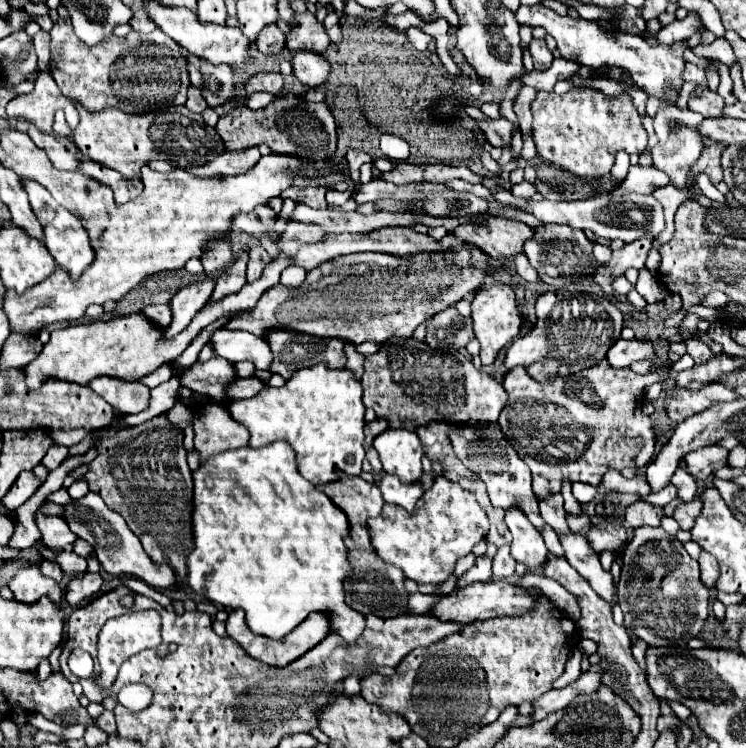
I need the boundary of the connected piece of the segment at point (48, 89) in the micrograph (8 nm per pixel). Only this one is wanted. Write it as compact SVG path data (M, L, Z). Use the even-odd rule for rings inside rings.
M41 72L35 80L35 90L31 94L13 98L6 106L6 113L8 117L27 118L37 126L37 130L47 134L51 132L53 116L57 108L63 109L69 126L73 128L79 124L73 100L61 94L61 90L55 86L55 80L51 78L49 72ZM76 118L77 122L73 122Z

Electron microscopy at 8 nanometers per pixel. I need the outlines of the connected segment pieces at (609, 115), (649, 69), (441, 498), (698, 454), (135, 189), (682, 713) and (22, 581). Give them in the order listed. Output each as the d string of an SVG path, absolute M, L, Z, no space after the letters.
M571 88L565 96L539 92L531 104L533 142L541 158L573 172L575 176L605 176L611 172L615 154L627 150L641 154L647 146L647 134L629 94L607 96L591 88Z
M533 4L533 6L521 6L515 12L515 18L519 24L527 24L531 28L545 28L547 34L551 34L557 40L557 50L561 52L563 58L579 62L583 66L619 66L631 72L633 82L637 88L641 88L647 96L659 98L663 106L675 106L675 102L669 102L665 96L665 86L671 84L673 88L683 86L683 70L685 64L681 64L683 52L689 48L687 40L673 42L669 46L655 48L655 44L645 42L643 36L637 34L625 34L625 32L605 32L599 24L583 20L583 18L571 18L571 16L559 16L557 12L545 8L543 4Z
M437 476L433 486L421 496L413 514L401 506L385 504L377 518L367 520L373 548L393 566L399 566L409 580L417 584L441 584L447 580L461 556L469 554L473 546L487 536L489 522L483 508L475 502L469 490Z
M717 444L699 448L685 456L687 472L697 480L705 480L715 470L727 466L727 456L729 456L729 450L723 446L717 446Z
M91 160L81 162L81 172L91 178L101 178L105 184L109 184L111 190L115 192L117 206L135 200L143 190L143 186L139 186L137 178L125 178L123 174L107 168L107 166L99 166L97 162L91 162Z
M655 696L655 697L659 701L659 703L663 703L664 702L668 706L670 706L671 709L673 710L673 712L682 721L686 721L692 715L691 710L689 710L689 708L687 708L685 705L681 704L680 702L672 701L672 700L668 700L668 699L664 699L664 698L660 698L660 697L657 697L657 696Z
M23 568L17 572L17 576L9 582L11 592L15 594L15 600L19 602L37 602L39 598L51 598L51 602L57 602L61 606L63 592L59 584L53 578L47 578L39 572L39 568Z

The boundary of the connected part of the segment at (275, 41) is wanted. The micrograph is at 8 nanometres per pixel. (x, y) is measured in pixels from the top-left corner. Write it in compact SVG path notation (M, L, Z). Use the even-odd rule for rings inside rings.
M269 24L257 34L255 46L263 54L279 54L285 48L285 36L279 32L277 24Z

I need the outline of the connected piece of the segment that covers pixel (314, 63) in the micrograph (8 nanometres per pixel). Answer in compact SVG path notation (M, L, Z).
M311 50L295 52L291 64L293 64L293 74L297 76L297 80L309 88L317 88L325 84L331 72L331 64L327 62L327 58Z

